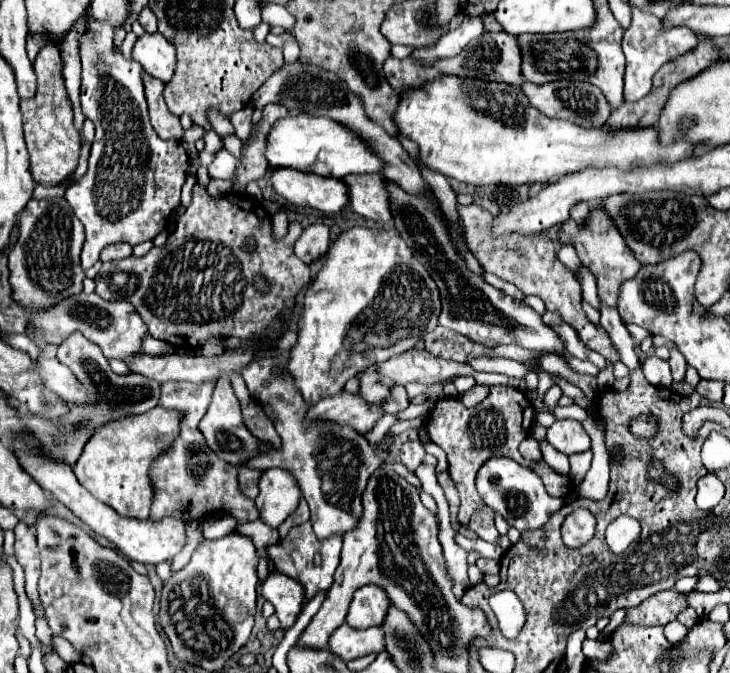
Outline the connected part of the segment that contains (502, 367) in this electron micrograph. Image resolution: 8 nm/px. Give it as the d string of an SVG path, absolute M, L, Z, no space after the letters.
M499 358L497 359L471 359L467 361L467 365L471 365L475 371L497 371L507 377L515 377L517 379L525 379L527 373L537 373L533 367L527 367L523 363L517 363L513 359Z

